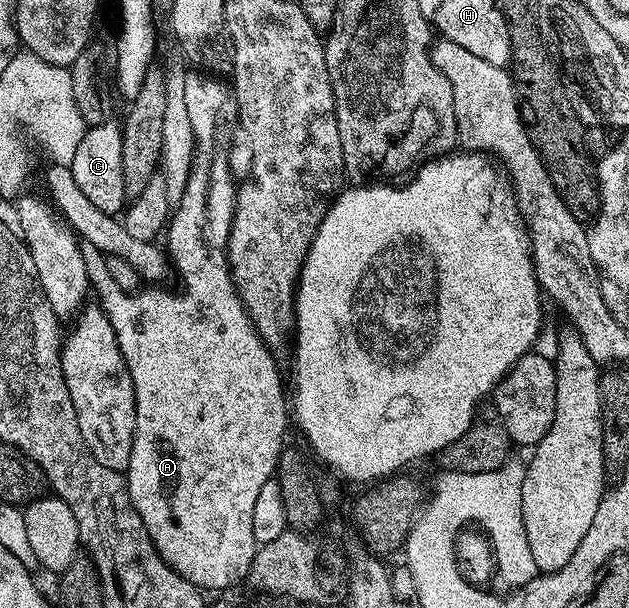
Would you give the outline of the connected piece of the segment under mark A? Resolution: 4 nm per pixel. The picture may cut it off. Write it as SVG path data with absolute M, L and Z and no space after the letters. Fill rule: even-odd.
M191 71L185 77L185 82L179 86L179 92L183 103L187 107L187 119L191 119L193 128L193 165L189 169L189 178L185 184L183 195L175 202L175 208L167 221L167 237L169 233L169 245L167 244L167 256L172 268L177 269L181 276L182 293L172 293L165 287L141 287L136 292L121 290L119 286L111 281L111 276L107 273L105 266L106 254L99 250L90 248L85 256L85 267L91 282L92 292L97 292L96 300L101 306L101 310L107 315L111 327L117 336L119 351L127 363L127 371L131 375L131 383L135 391L135 431L133 432L133 446L131 447L131 459L127 470L127 484L129 487L129 498L139 511L143 519L143 527L151 535L151 539L157 548L157 554L165 560L183 579L187 579L191 584L196 585L202 591L208 589L225 589L228 585L233 585L236 581L244 582L249 576L249 568L253 562L253 556L258 551L258 543L255 539L255 531L251 531L251 518L255 512L255 499L259 496L259 490L263 488L263 483L274 480L277 472L277 460L283 448L281 436L285 433L285 428L291 425L291 409L287 404L287 389L281 386L281 375L277 371L277 363L273 359L265 340L255 331L247 311L237 294L237 288L233 282L233 276L229 274L229 259L227 256L227 246L229 243L229 232L233 222L233 208L237 202L237 185L233 172L229 170L229 154L231 146L235 140L235 130L238 128L237 101L233 97L232 88L225 85L224 80L210 75L205 71Z

